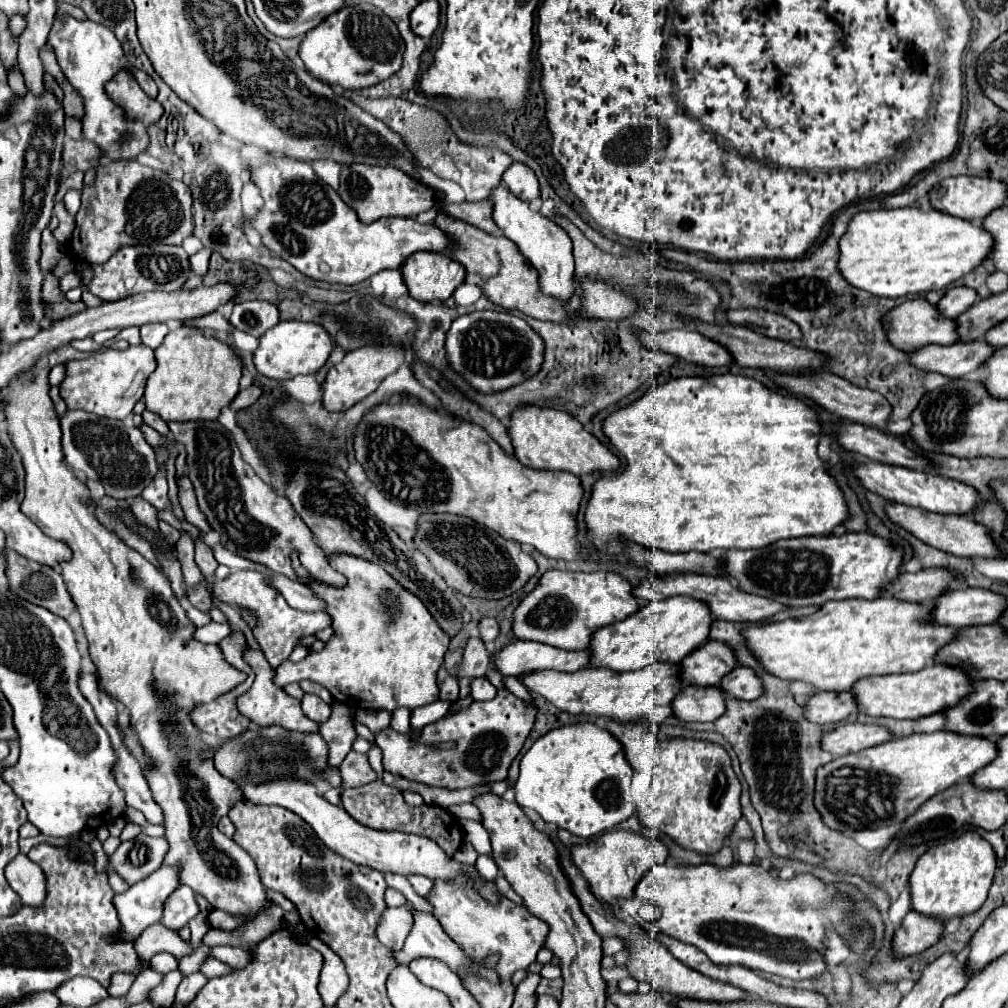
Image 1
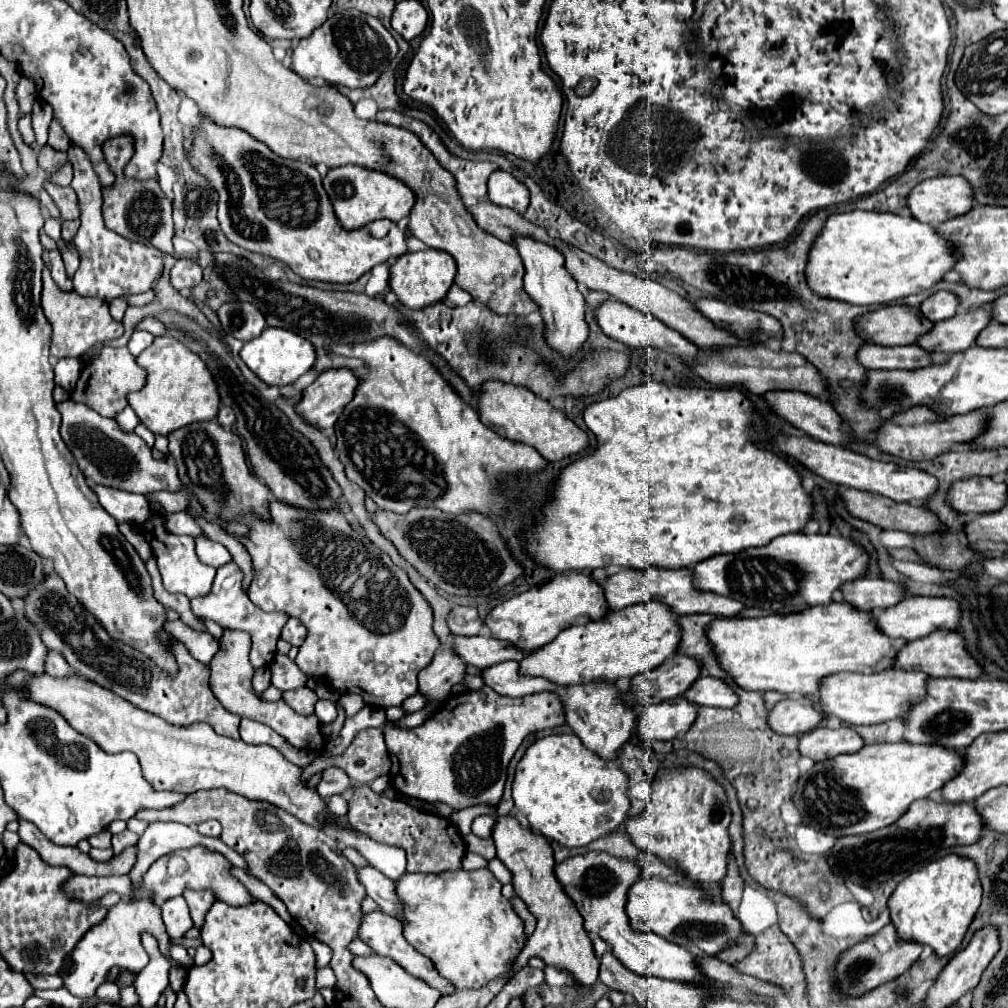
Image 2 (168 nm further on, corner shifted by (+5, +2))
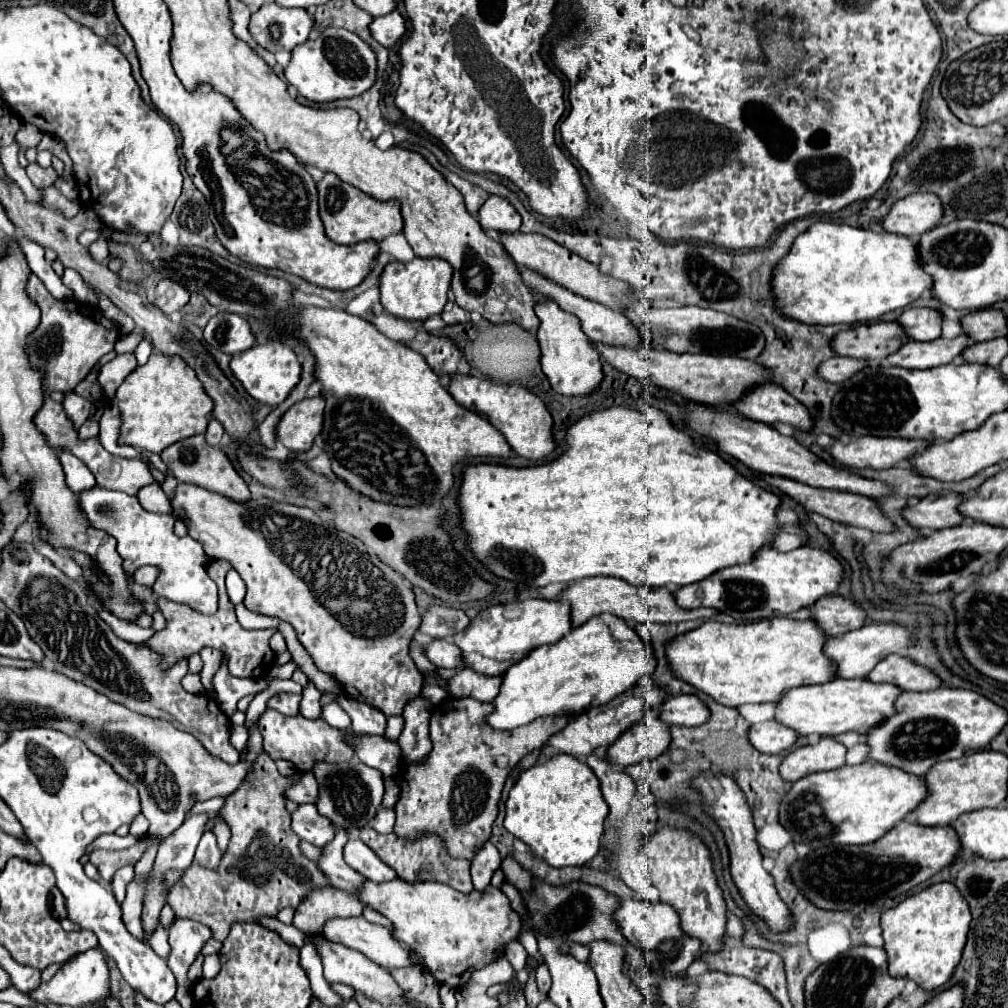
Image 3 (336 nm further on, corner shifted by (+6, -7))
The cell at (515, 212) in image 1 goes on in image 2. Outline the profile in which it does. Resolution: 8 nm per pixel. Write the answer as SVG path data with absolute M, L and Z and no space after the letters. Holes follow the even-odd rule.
M517 235L513 239L523 265L525 265L525 291L539 305L539 311L545 321L545 337L553 349L571 357L585 343L589 329L585 323L585 299L577 289L575 279L565 269L565 257L557 247L537 241L529 235Z

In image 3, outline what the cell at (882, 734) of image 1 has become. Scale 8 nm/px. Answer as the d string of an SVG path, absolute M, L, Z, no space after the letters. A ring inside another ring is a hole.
M820 738L820 742L814 746L808 744L788 752L780 764L780 776L786 784L792 784L808 774L844 766L844 756L846 748L840 742L832 738Z

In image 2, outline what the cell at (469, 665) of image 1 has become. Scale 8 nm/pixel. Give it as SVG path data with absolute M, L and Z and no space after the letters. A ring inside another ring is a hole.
M453 637L449 639L449 647L437 653L425 669L419 673L419 693L423 693L429 701L443 701L451 687L465 679L467 663L453 651Z

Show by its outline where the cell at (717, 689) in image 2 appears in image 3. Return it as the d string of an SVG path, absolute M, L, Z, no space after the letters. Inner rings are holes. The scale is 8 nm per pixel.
M682 694L682 696L668 696L660 704L658 720L662 720L668 726L700 726L706 722L710 710L706 710L706 704L694 696L694 694Z

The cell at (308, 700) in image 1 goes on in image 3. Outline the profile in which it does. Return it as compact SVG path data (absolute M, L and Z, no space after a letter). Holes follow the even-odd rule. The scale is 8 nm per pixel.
M286 692L276 694L266 702L268 708L274 708L286 716L298 714L298 704L300 704L300 694L286 694Z

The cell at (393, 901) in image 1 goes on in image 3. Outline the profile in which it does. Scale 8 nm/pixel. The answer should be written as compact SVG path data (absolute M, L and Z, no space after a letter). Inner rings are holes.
M316 886L300 902L294 914L294 926L302 932L320 932L324 922L334 916L362 916L364 906L354 894L338 890L334 886Z

